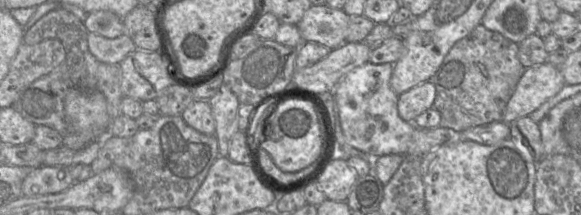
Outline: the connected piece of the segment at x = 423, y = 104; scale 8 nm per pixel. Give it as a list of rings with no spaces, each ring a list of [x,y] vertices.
[[[426,81],[421,83],[398,96],[398,114],[407,122],[414,119],[430,109],[436,95],[433,83]]]

